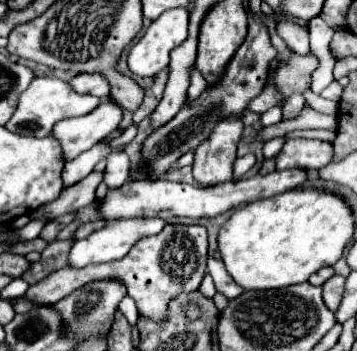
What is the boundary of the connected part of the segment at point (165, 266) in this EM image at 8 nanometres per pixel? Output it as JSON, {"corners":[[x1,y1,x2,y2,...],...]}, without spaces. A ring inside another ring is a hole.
{"corners":[[165,225,161,233,149,239,141,239,141,243,133,245,133,251,125,255,125,259,103,263,103,265,89,265,83,269,63,267,51,275,47,275,43,281,31,285,25,293,27,299,47,305,57,303,59,299,67,297,75,289,93,283,93,281,105,281,105,279,117,279,127,287,127,295,135,299,139,315,163,323,167,319,167,307,169,303,181,295,197,291,203,277,207,273,207,231,199,225]]}

